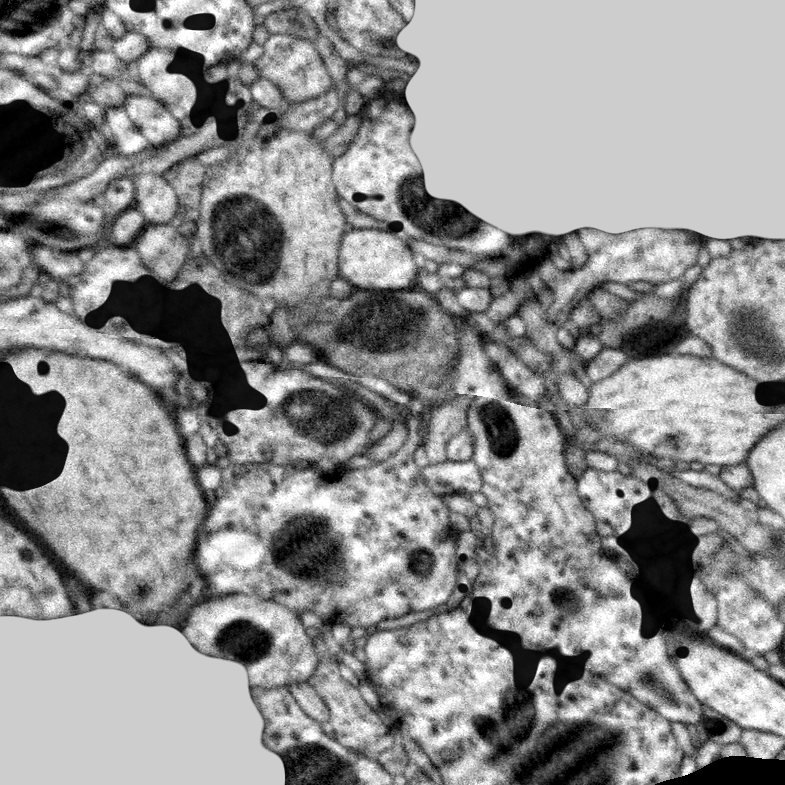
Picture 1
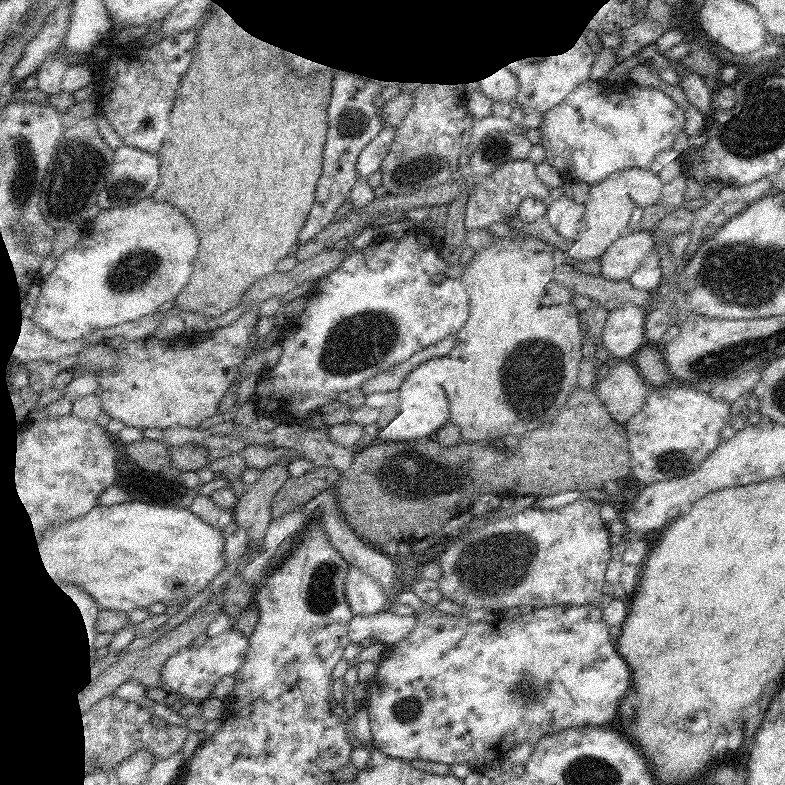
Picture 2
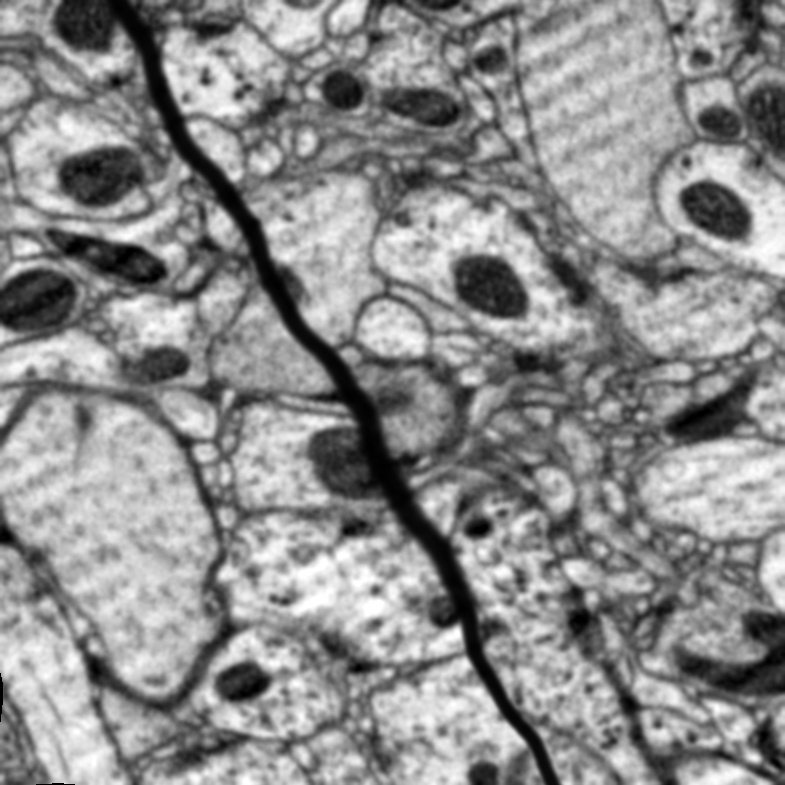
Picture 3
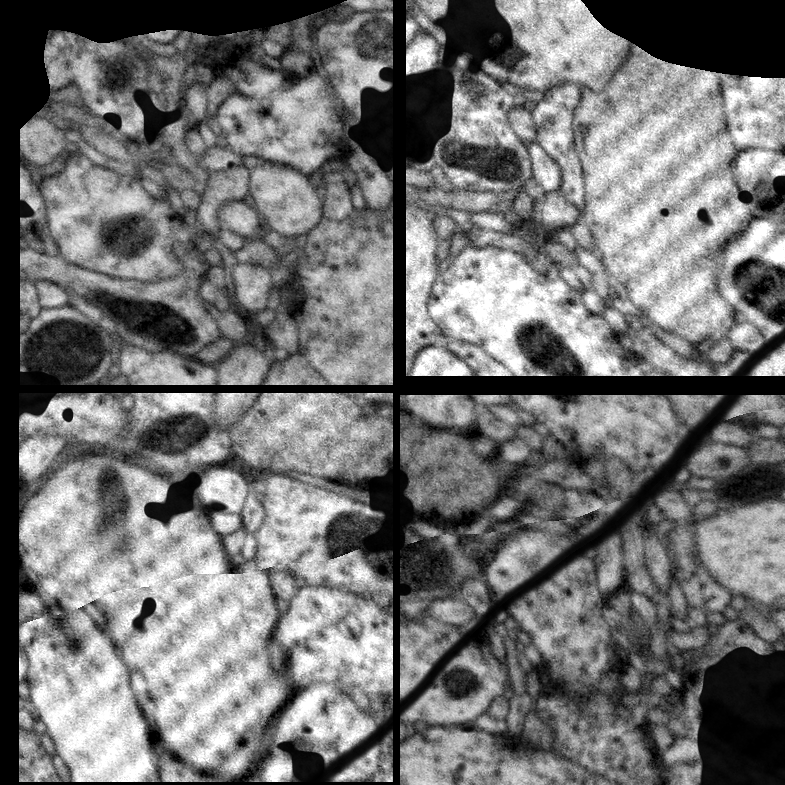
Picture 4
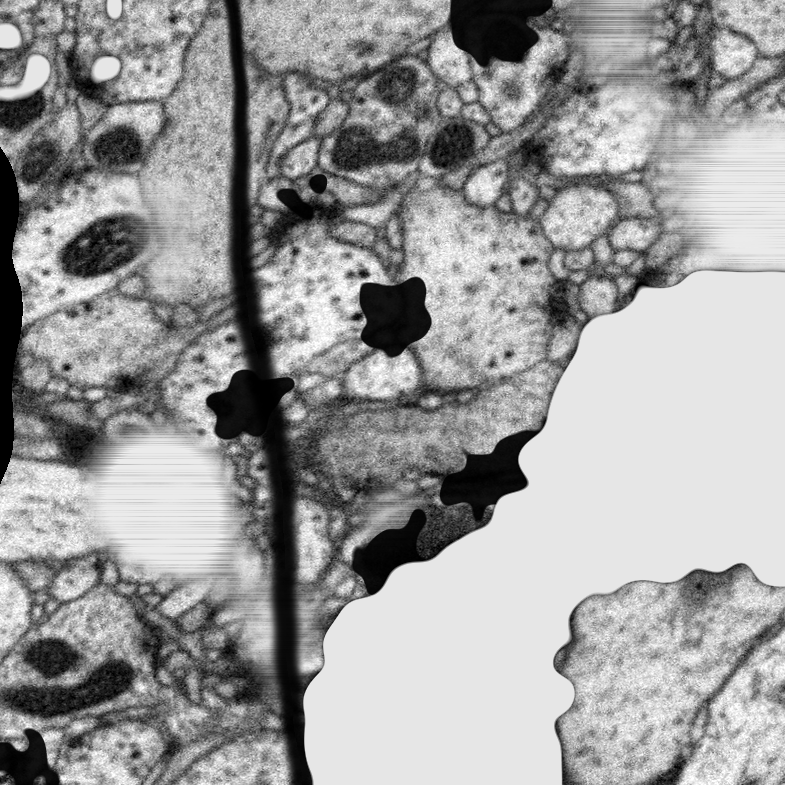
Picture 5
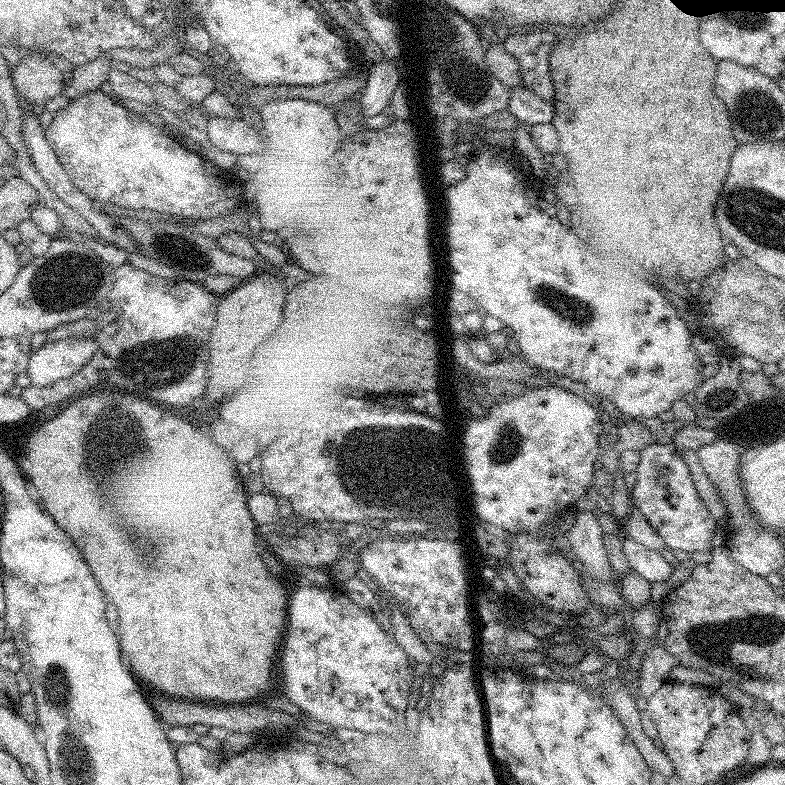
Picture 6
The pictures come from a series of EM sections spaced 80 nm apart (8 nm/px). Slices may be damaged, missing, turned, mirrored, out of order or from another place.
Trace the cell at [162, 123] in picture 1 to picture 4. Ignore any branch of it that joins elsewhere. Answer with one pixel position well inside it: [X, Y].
[237, 217]

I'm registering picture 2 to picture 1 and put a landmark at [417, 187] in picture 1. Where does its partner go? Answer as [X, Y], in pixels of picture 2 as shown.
[388, 318]

